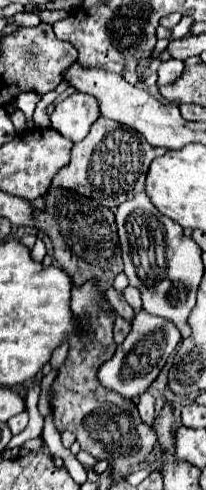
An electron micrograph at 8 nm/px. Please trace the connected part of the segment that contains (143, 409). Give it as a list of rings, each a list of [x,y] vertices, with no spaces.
[[[148,391],[140,396],[137,409],[142,421],[147,425],[152,426],[156,418],[155,400]]]

